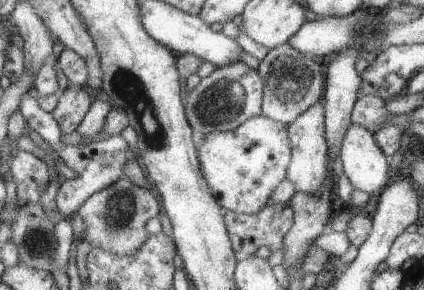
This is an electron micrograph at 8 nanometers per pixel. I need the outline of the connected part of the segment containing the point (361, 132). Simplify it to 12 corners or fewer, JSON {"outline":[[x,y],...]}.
{"outline":[[349,124],[339,159],[354,189],[379,195],[392,174],[365,126]]}

